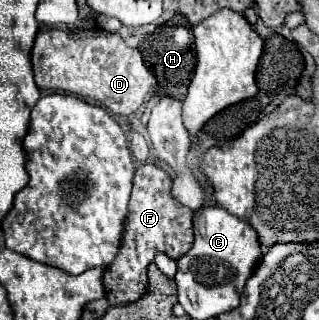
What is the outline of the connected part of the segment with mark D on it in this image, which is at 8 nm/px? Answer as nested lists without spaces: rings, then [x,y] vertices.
[[[60,28],[40,30],[32,48],[32,68],[36,86],[41,90],[40,98],[46,94],[78,96],[92,106],[104,108],[120,127],[123,117],[128,118],[129,127],[137,126],[138,122],[146,124],[152,108],[159,101],[156,78],[144,66],[140,50],[126,46],[118,34],[98,38],[72,38]]]

